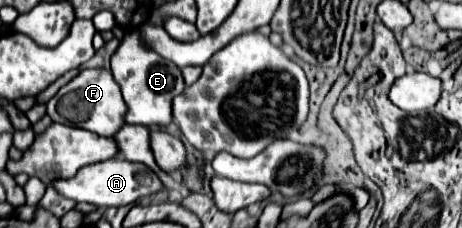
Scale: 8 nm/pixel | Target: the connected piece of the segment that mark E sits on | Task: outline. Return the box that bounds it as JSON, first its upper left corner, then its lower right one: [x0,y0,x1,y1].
[112,28,186,126]

